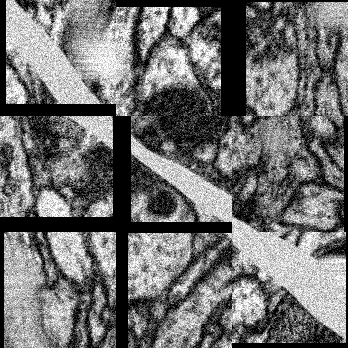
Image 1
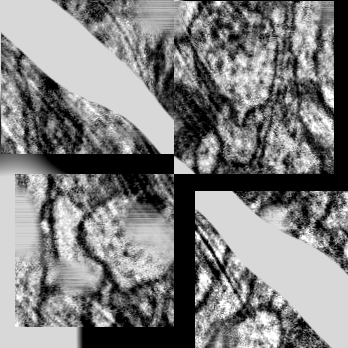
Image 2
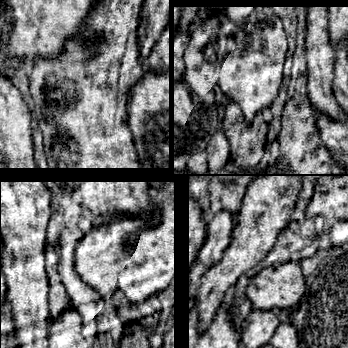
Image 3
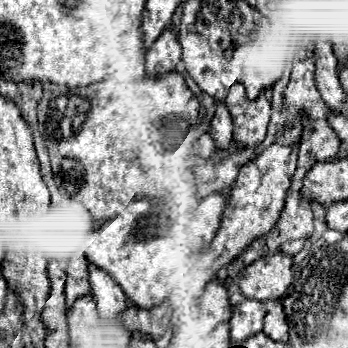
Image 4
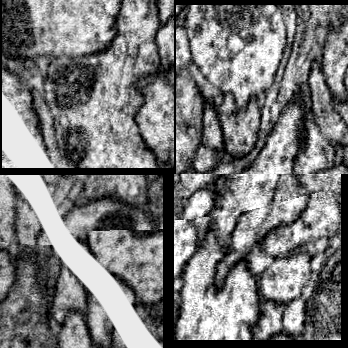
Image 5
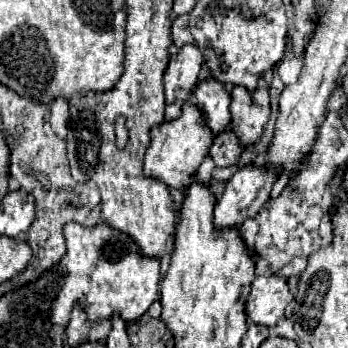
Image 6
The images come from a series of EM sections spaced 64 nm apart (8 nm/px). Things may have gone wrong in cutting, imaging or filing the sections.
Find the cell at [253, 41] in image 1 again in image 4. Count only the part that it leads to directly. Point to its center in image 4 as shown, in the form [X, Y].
[210, 24]

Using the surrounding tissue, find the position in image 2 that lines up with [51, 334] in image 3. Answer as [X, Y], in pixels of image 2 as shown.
[48, 316]

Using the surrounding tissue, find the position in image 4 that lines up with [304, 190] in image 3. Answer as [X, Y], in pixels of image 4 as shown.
[291, 181]

